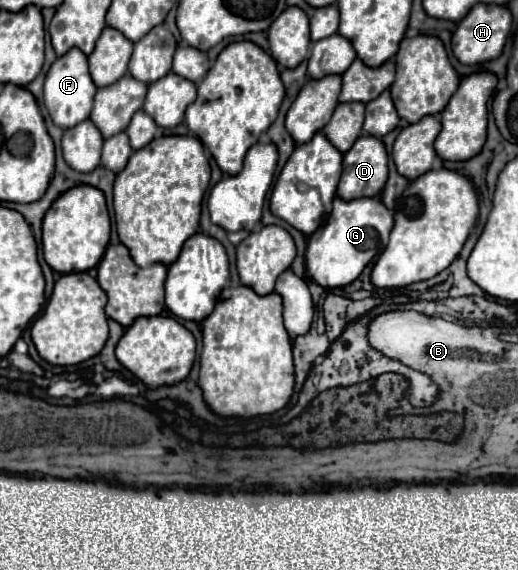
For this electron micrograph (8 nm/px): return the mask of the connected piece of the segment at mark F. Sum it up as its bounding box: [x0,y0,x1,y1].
[45,48,97,128]

